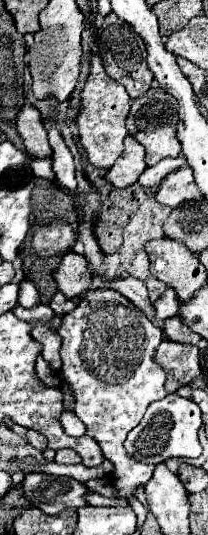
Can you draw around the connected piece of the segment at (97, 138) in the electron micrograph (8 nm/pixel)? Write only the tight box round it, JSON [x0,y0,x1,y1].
[76,54,132,170]

